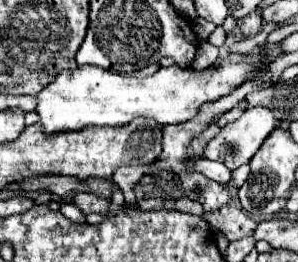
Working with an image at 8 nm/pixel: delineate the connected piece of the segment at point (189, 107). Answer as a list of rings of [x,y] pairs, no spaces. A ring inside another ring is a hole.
[[[230,53],[226,55],[222,61],[218,61],[216,65],[204,69],[202,73],[190,71],[190,69],[182,69],[178,65],[174,67],[162,67],[158,73],[150,75],[150,77],[132,77],[132,75],[124,75],[124,73],[116,73],[116,71],[108,71],[102,69],[98,65],[80,65],[72,71],[60,71],[56,75],[56,79],[52,83],[48,83],[38,95],[36,95],[36,113],[40,115],[40,125],[46,137],[52,137],[56,133],[62,131],[78,131],[90,125],[98,125],[98,127],[116,127],[116,125],[126,125],[136,117],[152,117],[156,119],[160,125],[168,125],[168,123],[184,123],[190,121],[198,107],[206,101],[216,101],[222,95],[226,95],[230,89],[238,87],[240,83],[244,83],[250,75],[250,65],[246,59],[242,59],[242,55]]]

